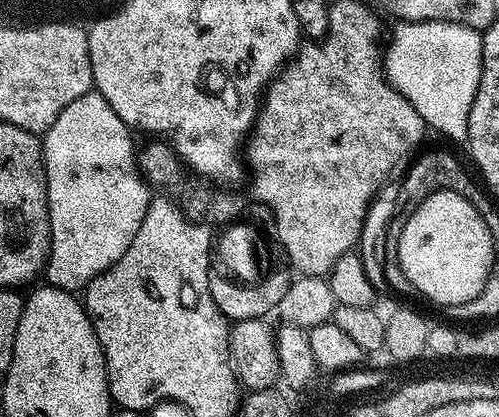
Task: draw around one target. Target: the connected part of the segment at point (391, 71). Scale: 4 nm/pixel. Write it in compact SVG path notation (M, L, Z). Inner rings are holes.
M402 22L397 25L394 32L394 41L384 52L384 71L386 79L392 87L420 114L420 118L426 124L427 129L439 132L450 140L465 141L468 134L468 114L472 110L472 102L476 98L476 90L480 86L480 74L482 73L482 32L476 28L460 26L452 22L420 22L412 24Z

